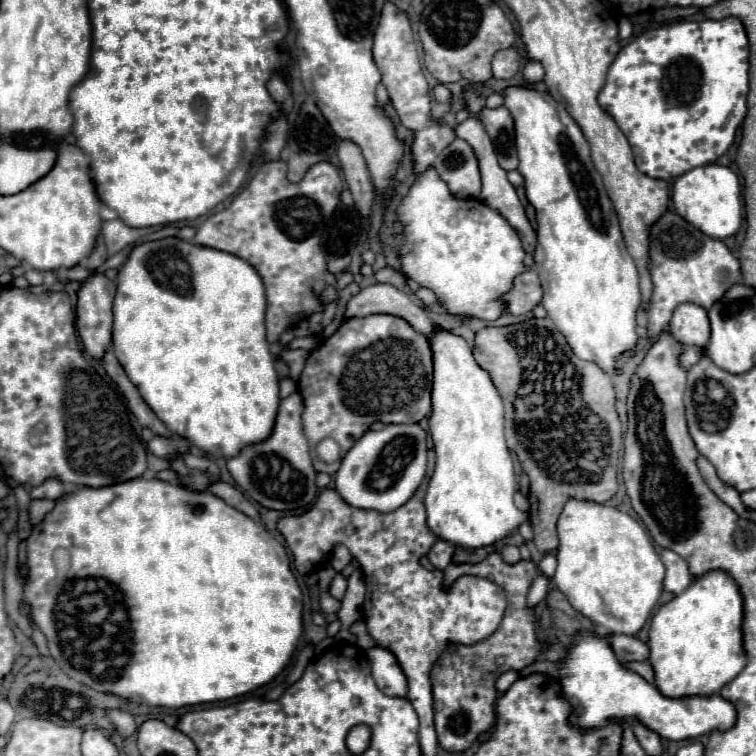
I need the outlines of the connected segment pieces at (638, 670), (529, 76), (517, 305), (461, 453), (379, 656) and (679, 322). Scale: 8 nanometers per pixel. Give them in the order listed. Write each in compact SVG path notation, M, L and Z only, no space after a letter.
M625 662L625 668L633 670L635 674L641 674L641 678L645 678L647 682L653 682L653 670L647 662Z
M527 62L525 68L523 68L523 74L525 74L527 82L543 80L543 66L541 66L541 62Z
M525 270L517 274L513 280L513 286L509 294L501 296L501 302L505 302L507 314L527 314L535 304L541 302L541 284L535 270Z
M441 328L437 330L437 334L433 334L433 338L429 338L429 344L433 352L429 432L433 438L437 464L425 494L427 524L441 540L447 540L455 546L479 548L495 544L509 536L523 522L521 512L513 504L513 494L517 486L513 460L507 450L503 434L503 400L499 396L499 390L493 386L493 378L489 378L489 372L477 366L471 346L463 336L455 336L453 332Z
M373 646L367 650L367 658L379 690L383 690L387 696L407 696L405 674L389 650L383 646Z
M681 304L669 322L671 334L683 344L683 346L697 346L705 348L709 342L709 318L707 312L697 304Z

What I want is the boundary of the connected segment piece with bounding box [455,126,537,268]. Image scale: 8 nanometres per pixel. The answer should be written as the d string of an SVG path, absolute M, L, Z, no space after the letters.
M457 126L455 134L457 134L457 138L469 142L469 146L473 146L473 152L477 154L477 162L479 162L479 170L481 170L481 184L483 184L479 200L485 202L489 208L497 210L509 222L509 226L513 226L513 230L517 230L517 234L521 238L521 244L523 244L523 250L525 250L525 266L533 268L533 250L535 250L535 244L537 244L535 230L531 228L531 224L529 224L529 220L525 216L525 210L523 210L523 206L521 206L521 202L517 198L515 188L507 180L507 172L501 170L499 164L497 164L493 144L491 144L489 136L485 134L485 126Z

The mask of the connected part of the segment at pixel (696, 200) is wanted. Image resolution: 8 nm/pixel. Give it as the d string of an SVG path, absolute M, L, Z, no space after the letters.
M709 164L681 174L673 184L671 198L675 212L711 238L723 240L737 234L741 228L741 188L737 176L727 166Z

